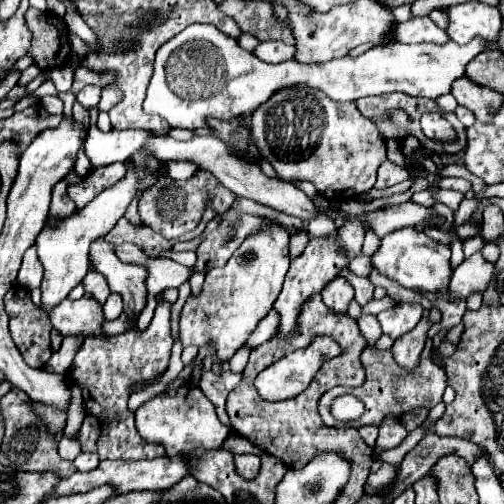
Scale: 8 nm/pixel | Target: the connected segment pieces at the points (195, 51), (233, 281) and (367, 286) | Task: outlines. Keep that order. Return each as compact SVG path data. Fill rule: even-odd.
M191 24L159 48L155 72L147 88L145 112L159 114L173 128L201 130L207 128L207 116L225 122L241 114L249 116L277 90L299 82L323 90L335 102L357 100L363 96L381 96L389 92L403 92L409 96L435 100L451 92L451 84L457 78L463 78L465 66L485 48L487 42L483 42L483 38L473 38L465 46L459 46L455 42L391 44L375 46L355 58L345 56L321 64L301 64L297 60L267 64L261 62L253 52L243 50L235 38L225 36L215 26ZM173 90L179 90L179 96Z
M265 228L261 234L249 236L223 268L207 270L203 290L199 294L189 294L181 310L179 324L183 348L203 348L213 342L217 364L229 362L231 356L247 344L251 332L273 308L291 262L287 246L289 234L283 228Z
M343 268L343 274L339 274L339 276L347 278L347 280L351 282L351 286L355 288L355 300L357 300L361 306L365 306L367 302L373 300L373 288L375 288L375 286L369 282L369 278L359 278L357 274L351 274L349 268Z

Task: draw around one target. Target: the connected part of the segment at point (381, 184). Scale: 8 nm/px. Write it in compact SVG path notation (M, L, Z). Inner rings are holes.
M385 160L381 166L379 166L379 174L377 174L377 182L375 182L375 188L383 190L383 188L389 188L393 184L399 184L403 180L409 180L411 176L407 174L407 170L401 170L397 164Z

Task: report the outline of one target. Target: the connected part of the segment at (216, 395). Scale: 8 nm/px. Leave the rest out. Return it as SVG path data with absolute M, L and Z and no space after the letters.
M203 370L203 378L201 378L201 384L199 384L199 388L203 390L203 394L213 402L219 420L221 420L225 426L229 426L231 434L233 434L235 430L231 428L229 418L227 418L227 412L225 412L225 398L227 398L227 394L229 394L239 382L241 382L241 374L233 374L233 372L213 374L213 372Z

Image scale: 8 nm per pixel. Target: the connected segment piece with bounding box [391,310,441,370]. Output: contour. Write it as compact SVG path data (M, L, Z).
M431 310L429 316L423 316L423 320L411 332L407 332L395 340L395 344L391 346L391 352L399 366L403 366L405 370L413 370L419 364L419 356L421 356L421 350L427 340L427 330L429 330L431 322L439 322L439 320L441 320L441 312Z

